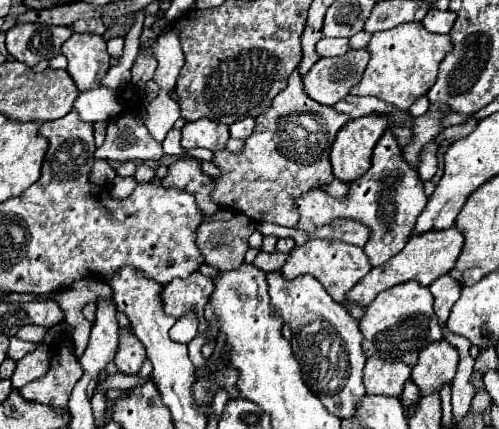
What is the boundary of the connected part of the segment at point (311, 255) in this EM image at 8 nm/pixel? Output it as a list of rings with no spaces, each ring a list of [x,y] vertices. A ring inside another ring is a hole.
[[[309,239],[309,243],[305,243],[305,247],[293,247],[289,253],[287,253],[287,261],[283,263],[281,267],[281,275],[291,281],[299,275],[313,275],[315,279],[321,281],[321,285],[325,287],[325,291],[337,301],[341,303],[353,319],[361,319],[363,317],[363,311],[365,307],[363,305],[357,305],[357,303],[349,303],[347,301],[347,293],[363,279],[363,275],[367,275],[371,269],[371,263],[365,255],[365,251],[361,247],[355,247],[355,245],[347,245],[347,243],[341,243],[341,241],[335,241],[335,239]]]

